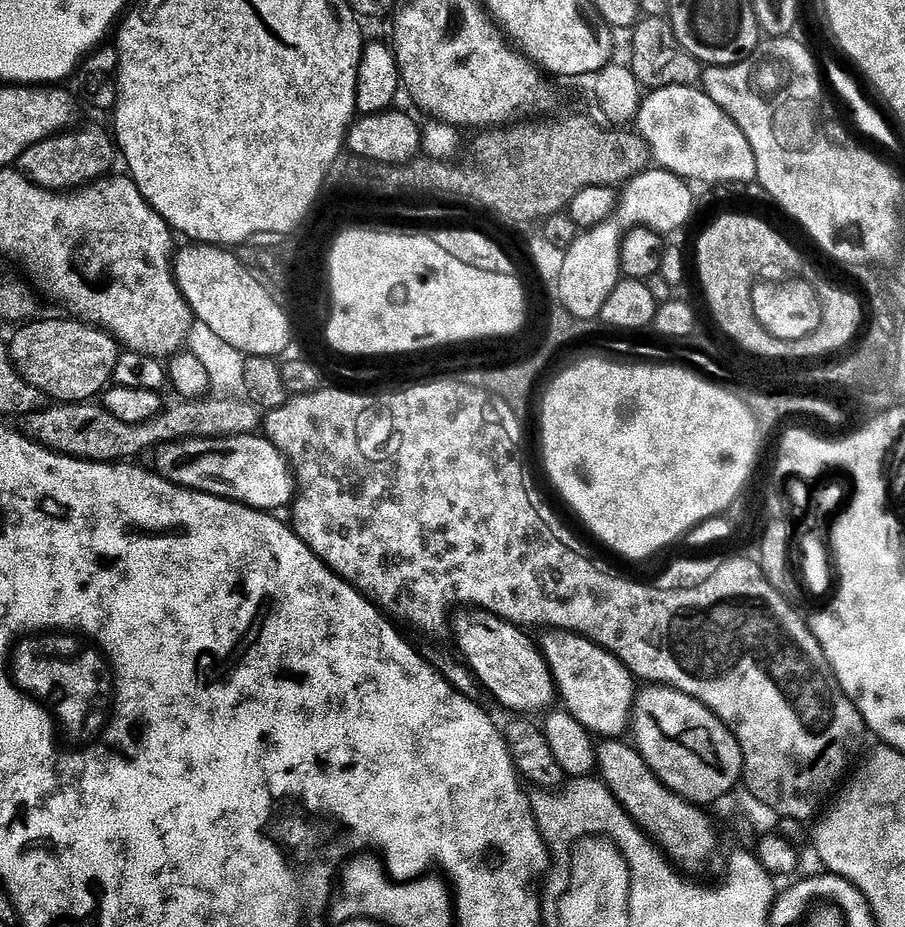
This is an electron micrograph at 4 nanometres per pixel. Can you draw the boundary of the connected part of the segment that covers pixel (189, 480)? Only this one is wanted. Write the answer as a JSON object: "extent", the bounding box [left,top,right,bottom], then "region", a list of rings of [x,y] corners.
{"extent":[177,434,294,510],"region":[[[260,434],[202,436],[207,445],[178,458],[177,489],[232,500],[257,510],[287,509],[294,499],[294,472],[278,449]]]}

